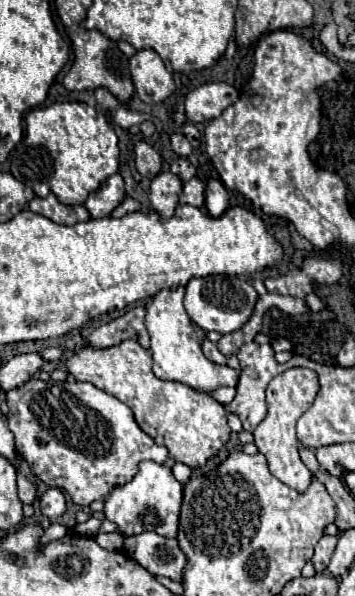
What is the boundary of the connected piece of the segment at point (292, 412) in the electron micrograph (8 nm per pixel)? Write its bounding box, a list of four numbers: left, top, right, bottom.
[253,367,319,491]

